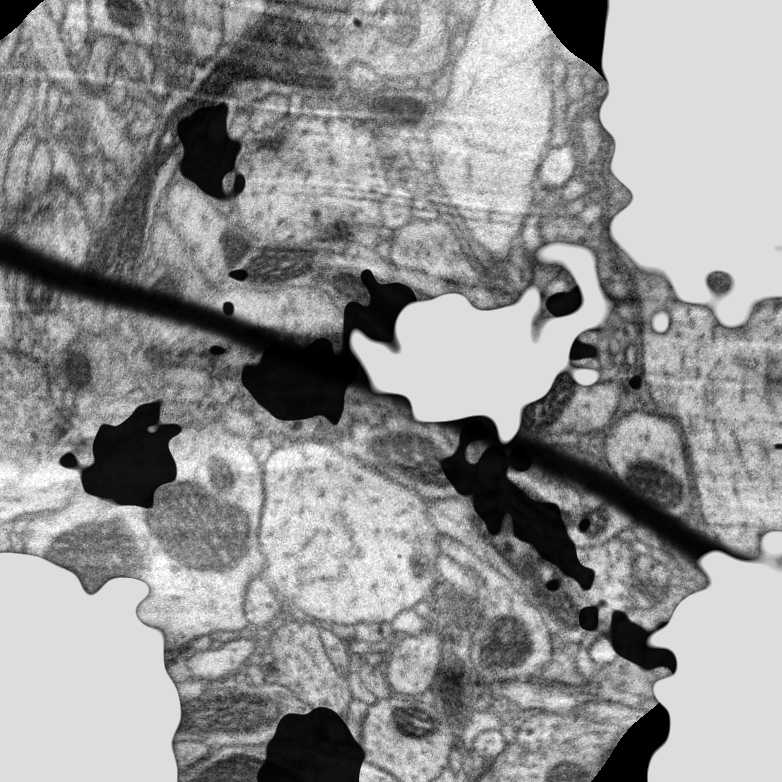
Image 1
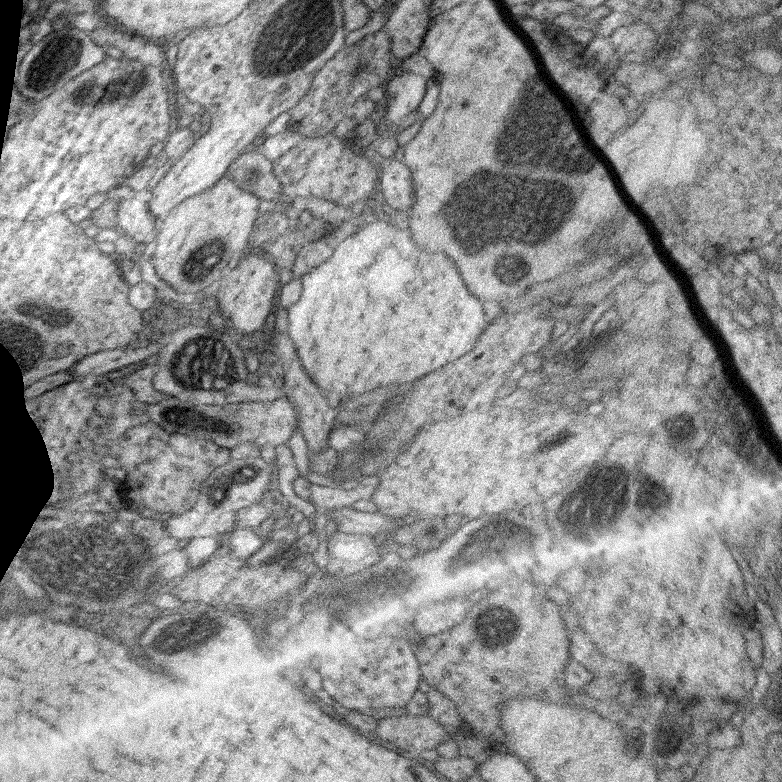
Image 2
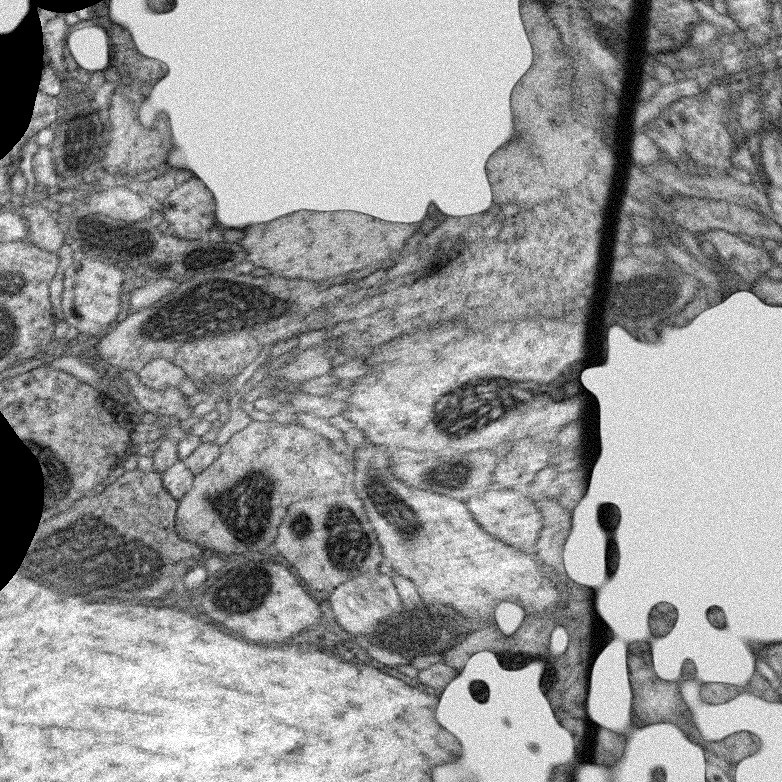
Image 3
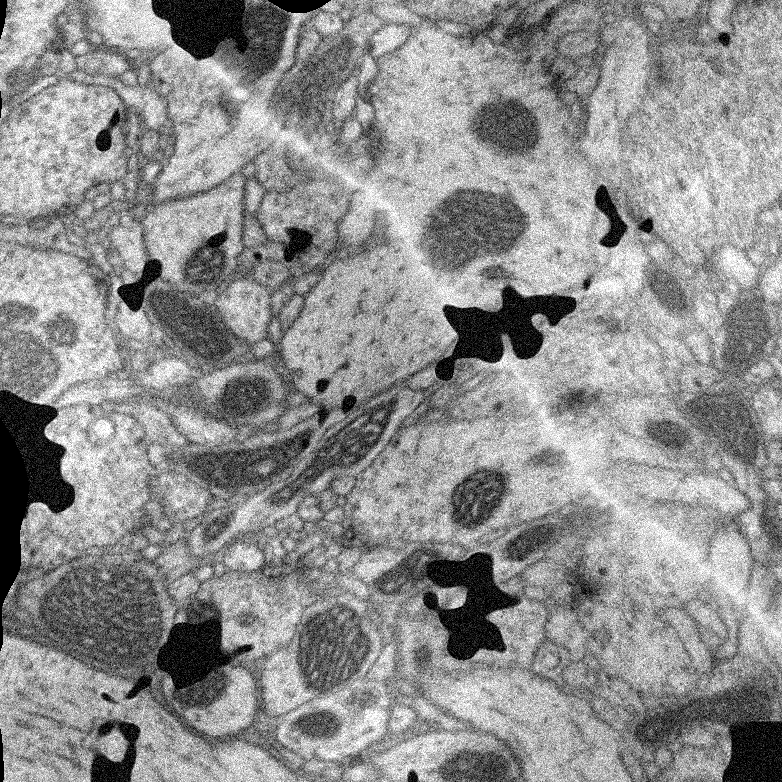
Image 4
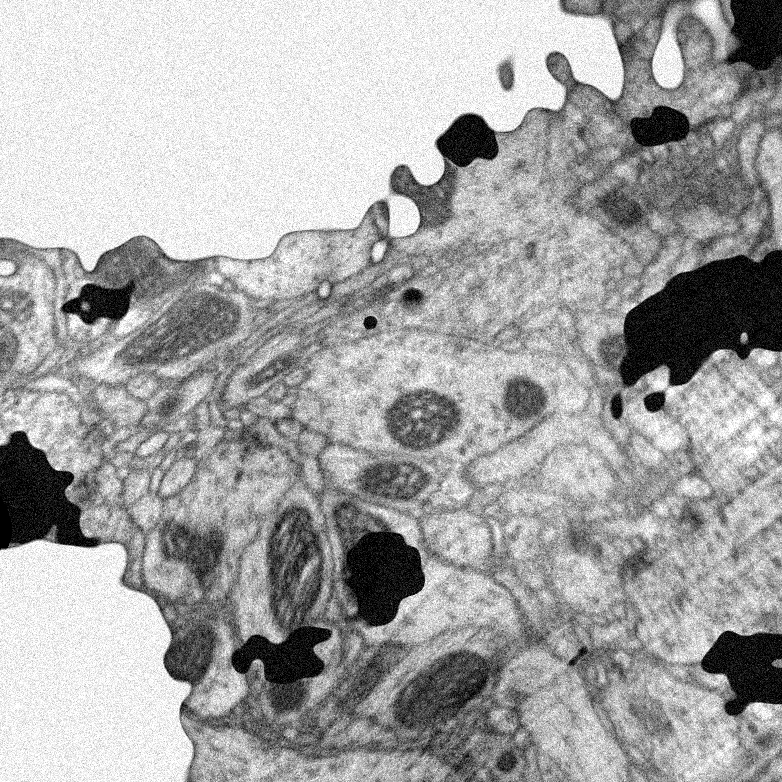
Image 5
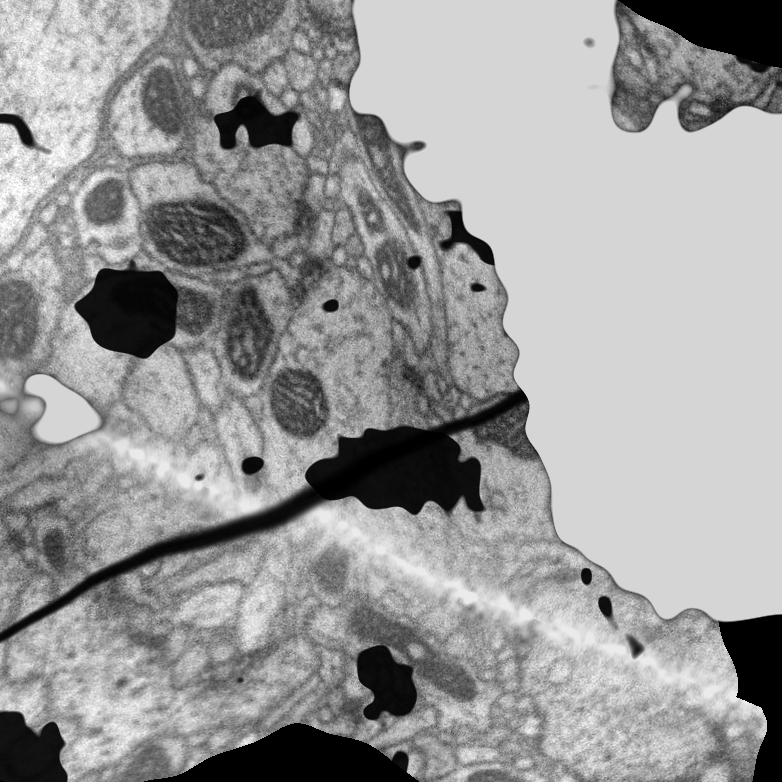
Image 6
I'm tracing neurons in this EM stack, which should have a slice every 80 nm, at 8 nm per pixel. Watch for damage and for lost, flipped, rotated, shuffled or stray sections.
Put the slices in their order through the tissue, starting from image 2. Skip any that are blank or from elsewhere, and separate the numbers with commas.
2, 1, 4, 6, 5, 3

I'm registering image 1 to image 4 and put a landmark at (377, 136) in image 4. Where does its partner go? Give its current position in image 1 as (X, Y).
(186, 643)

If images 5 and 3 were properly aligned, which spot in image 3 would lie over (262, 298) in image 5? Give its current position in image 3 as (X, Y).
(291, 285)

